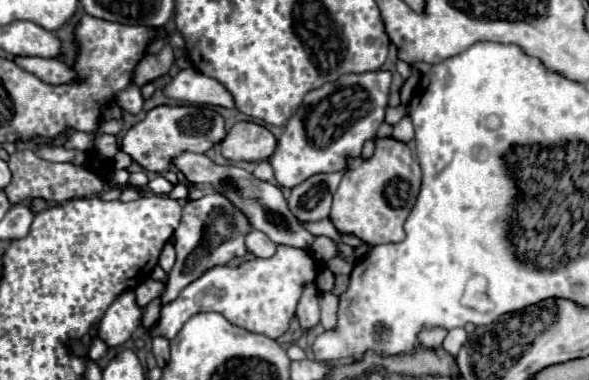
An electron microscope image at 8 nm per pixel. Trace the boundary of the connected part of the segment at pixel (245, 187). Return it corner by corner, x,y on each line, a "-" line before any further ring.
182,153
182,155
174,157
172,163
186,175
186,179
190,183
208,183
208,185
214,187
216,193
222,193
224,197
228,197
230,203
234,203
234,207
238,207
250,219
250,227
256,229
256,231
262,231
264,235
268,235
268,239
274,241
276,245
290,245
290,247
308,249
310,243
314,241
314,235
308,233
302,227
302,223
290,213
288,203
286,203
286,199
284,199
278,185
260,181
252,173
248,173
246,169
242,169
238,165
220,167
220,165
212,163
206,155

